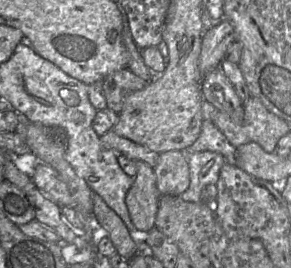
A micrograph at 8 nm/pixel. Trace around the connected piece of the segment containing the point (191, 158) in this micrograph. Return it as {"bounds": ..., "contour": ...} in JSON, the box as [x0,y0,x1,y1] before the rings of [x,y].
{"bounds":[178,152,227,203],"contour":[[[188,152],[185,158],[189,165],[190,185],[178,197],[184,201],[200,203],[202,191],[208,185],[216,185],[220,170],[227,162],[224,156],[216,152]]]}

